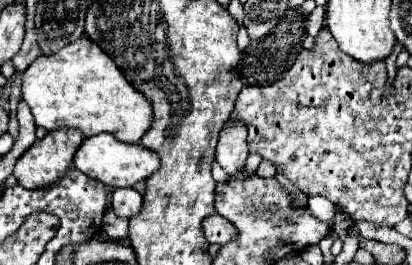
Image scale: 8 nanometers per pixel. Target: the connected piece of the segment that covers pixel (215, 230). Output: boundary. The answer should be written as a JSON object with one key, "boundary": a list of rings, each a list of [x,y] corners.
{"boundary":[[[209,215],[203,221],[203,231],[209,243],[217,243],[217,245],[227,245],[229,241],[233,241],[237,237],[237,229],[231,225],[231,221],[227,221],[225,217]]]}

